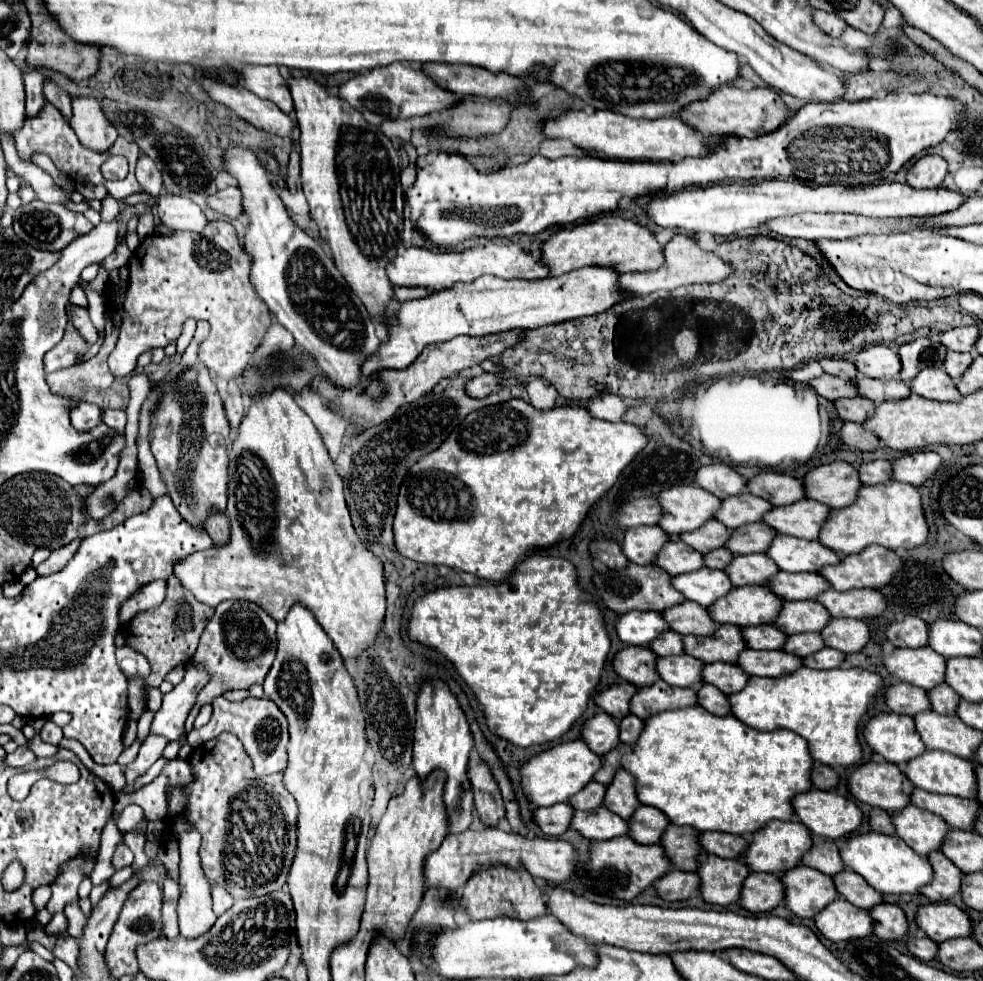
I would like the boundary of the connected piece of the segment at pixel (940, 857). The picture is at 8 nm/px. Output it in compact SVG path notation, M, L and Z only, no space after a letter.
M938 850L928 854L928 862L932 864L934 878L928 886L920 888L920 894L924 894L932 902L946 902L948 898L960 894L962 872Z

